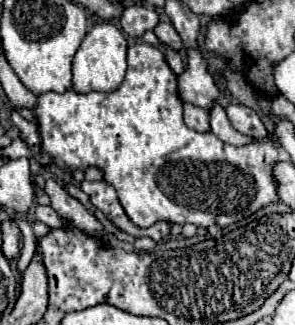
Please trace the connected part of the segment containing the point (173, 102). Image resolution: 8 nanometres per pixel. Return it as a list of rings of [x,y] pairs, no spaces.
[[[137,43],[127,51],[127,75],[123,83],[109,93],[45,93],[33,109],[39,117],[41,149],[53,157],[61,169],[81,169],[95,165],[105,173],[105,181],[117,191],[121,207],[129,219],[147,229],[157,221],[193,223],[201,229],[211,225],[227,227],[241,221],[259,209],[277,203],[277,183],[273,183],[273,167],[279,161],[279,147],[271,139],[253,141],[243,147],[233,147],[217,139],[213,131],[193,131],[183,123],[183,107],[179,101],[175,75],[169,69],[163,53],[149,45]]]

